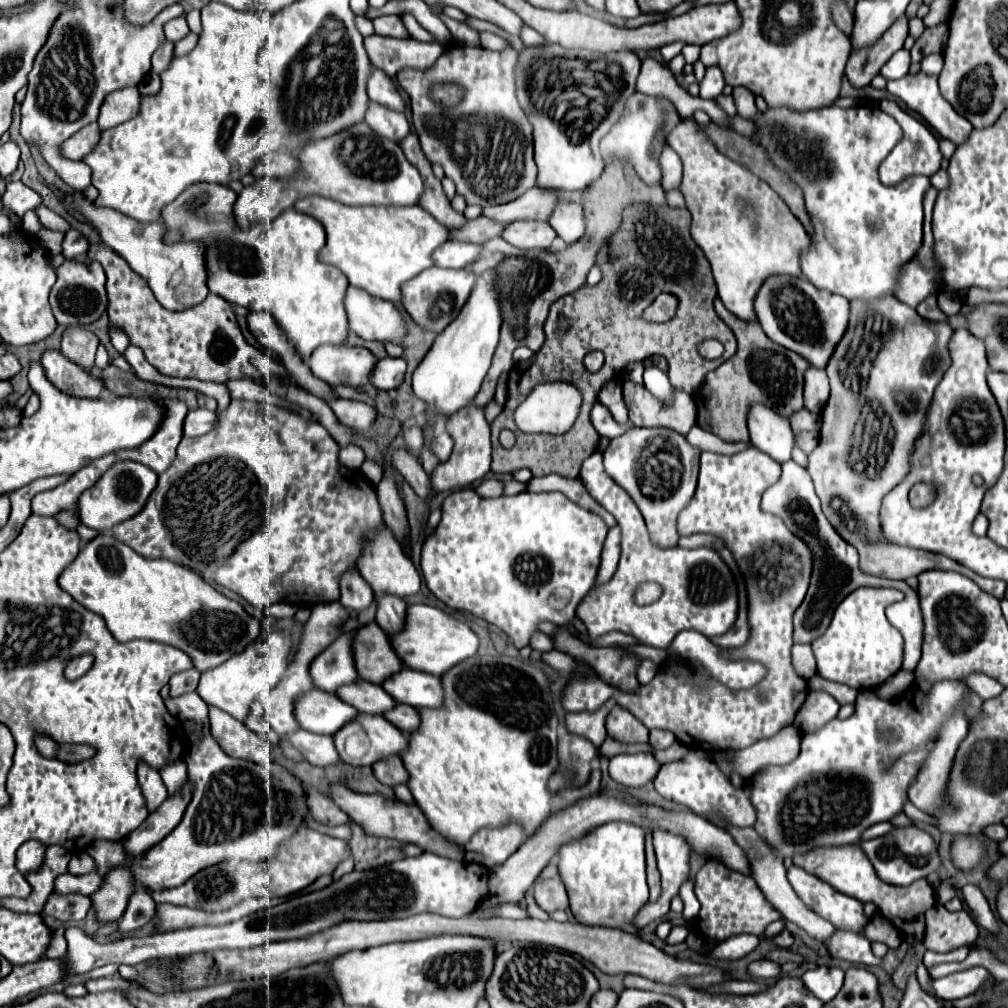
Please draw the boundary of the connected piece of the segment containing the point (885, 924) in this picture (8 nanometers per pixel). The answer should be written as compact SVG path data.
M874 916L862 930L862 934L870 940L870 942L884 942L888 948L898 948L902 938L900 932L894 928L894 924L890 920L886 920L884 916Z

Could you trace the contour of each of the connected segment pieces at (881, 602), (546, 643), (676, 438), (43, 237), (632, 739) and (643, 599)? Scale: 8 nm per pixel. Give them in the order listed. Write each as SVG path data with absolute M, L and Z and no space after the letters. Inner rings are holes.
M864 586L864 588L856 588L856 592L848 594L840 602L828 630L818 640L812 642L814 656L818 656L818 674L822 678L860 690L860 688L876 688L876 684L884 684L884 680L888 676L892 676L900 670L900 666L902 666L902 646L904 646L902 634L888 622L888 618L884 614L884 608L890 604L892 598L894 598L894 602L898 602L898 600L904 598L904 594L896 588L866 588Z
M534 632L532 640L530 640L530 646L532 646L532 650L548 652L548 650L552 650L552 640L550 640L550 636L546 636L542 632Z
M630 428L624 436L610 440L604 452L608 476L622 486L642 512L654 544L668 548L678 544L676 518L696 490L700 450L682 434L668 428Z
M40 228L36 232L36 238L40 240L40 244L44 244L44 248L48 248L48 254L60 254L64 232L54 232L54 230Z
M618 704L612 708L606 720L606 730L610 738L624 742L624 744L636 744L636 742L646 744L648 742L648 728L636 716L620 708Z
M642 584L636 590L636 602L638 604L650 604L656 598L660 598L660 586L656 586L656 584Z

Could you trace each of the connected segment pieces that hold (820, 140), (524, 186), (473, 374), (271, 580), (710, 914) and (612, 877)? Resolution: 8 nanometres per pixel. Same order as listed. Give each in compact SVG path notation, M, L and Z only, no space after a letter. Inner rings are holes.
M768 108L752 120L756 132L752 140L762 146L776 168L786 172L804 192L806 212L812 220L808 248L800 254L802 274L816 286L840 294L848 300L876 300L884 294L894 294L900 268L916 254L922 244L922 196L930 188L926 176L911 176L896 186L884 186L878 180L878 164L900 142L902 130L898 122L882 110L868 108L836 108L792 112Z
M464 44L448 46L448 52L440 56L436 66L430 72L398 72L398 82L410 96L412 106L412 124L420 138L422 152L428 156L430 164L440 164L444 174L456 184L456 192L466 198L466 204L488 206L504 204L516 200L526 190L536 186L536 164L532 158L532 126L516 100L514 86L514 66L518 52L508 46L502 52L492 52L486 48L470 48ZM434 84L456 84L462 88L462 100L454 108L440 108L432 102L430 88Z
M486 272L474 284L468 302L460 310L460 316L456 316L456 320L452 320L452 324L448 324L448 328L436 336L432 348L414 370L414 394L426 404L432 404L444 418L468 406L478 394L480 384L490 368L490 360L498 344L500 320L500 294L494 284L494 272Z
M232 400L230 406L218 414L216 428L212 428L208 434L198 436L198 438L182 438L182 442L178 444L178 450L176 450L176 460L172 462L172 466L166 472L162 472L158 476L158 484L156 484L152 496L148 498L148 504L144 506L144 510L138 512L134 518L128 518L128 520L116 524L112 528L112 534L116 536L116 540L128 544L140 556L172 560L184 568L190 568L190 570L202 574L204 580L212 580L212 582L236 592L248 604L262 608L262 610L274 602L290 602L300 608L310 608L320 602L328 604L332 600L338 600L338 596L340 596L340 590L338 590L340 576L346 570L356 568L356 560L362 552L366 532L372 530L374 526L384 524L382 510L380 510L378 498L374 494L374 486L370 484L368 478L364 478L362 472L358 474L348 468L344 468L344 472L342 472L342 464L338 462L338 450L340 450L340 446L336 444L336 440L328 434L328 430L322 424L308 422L302 416L296 416L294 412L282 410L272 404Z
M708 860L698 870L696 896L702 904L696 920L696 934L704 936L702 940L710 940L714 944L720 944L736 934L756 934L762 938L766 926L782 918L782 914L766 900L766 896L750 876L728 870L724 864L718 864L714 860Z
M608 822L604 826L598 826L584 838L564 844L560 848L558 870L560 870L560 878L566 884L566 892L570 896L570 910L578 922L610 926L610 928L620 928L624 932L638 934L634 918L640 912L640 908L648 902L644 842L646 842L646 832L640 826L628 822Z

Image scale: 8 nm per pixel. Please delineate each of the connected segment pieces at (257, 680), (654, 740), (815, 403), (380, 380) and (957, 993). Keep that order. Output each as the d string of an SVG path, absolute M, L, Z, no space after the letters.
M272 632L266 636L264 642L254 642L244 652L228 658L224 664L202 672L196 692L208 706L216 706L228 712L232 718L244 720L246 708L252 704L252 698L256 698L264 690L272 690L278 684L280 676L288 666L288 652L290 652L288 634Z
M650 730L650 746L656 750L666 750L676 742L676 736L668 730Z
M810 366L808 372L804 374L804 408L818 414L826 404L828 396L830 396L830 386L826 372Z
M382 358L376 362L376 372L372 372L372 386L378 390L392 390L404 382L406 360L404 358Z
M970 968L962 972L954 972L950 976L938 978L932 982L934 992L944 1000L956 1000L974 994L984 982L992 980L992 974L986 968Z

